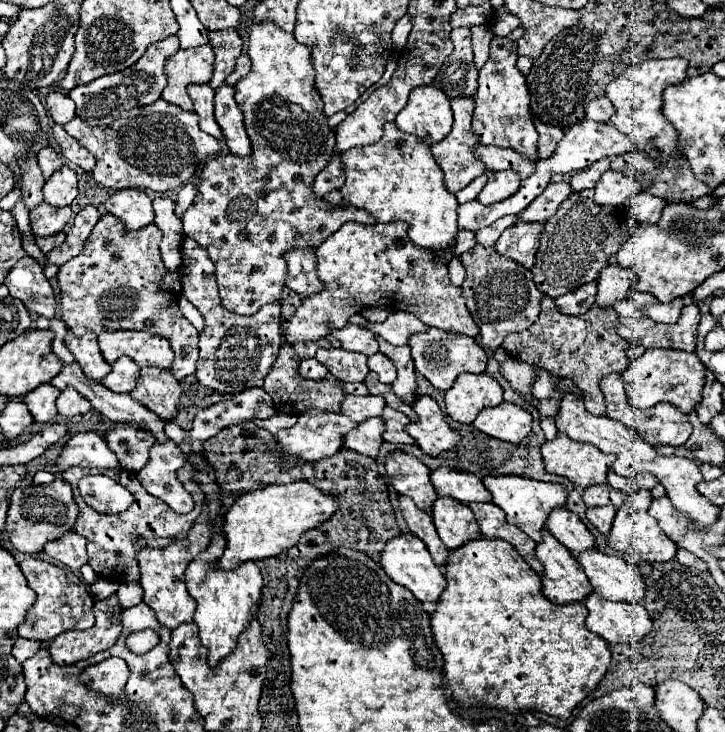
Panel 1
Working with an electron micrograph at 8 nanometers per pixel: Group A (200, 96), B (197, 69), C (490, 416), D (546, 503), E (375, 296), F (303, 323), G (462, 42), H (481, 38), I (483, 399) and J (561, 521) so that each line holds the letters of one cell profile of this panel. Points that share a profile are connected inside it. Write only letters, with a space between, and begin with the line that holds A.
A
B
C
D
E F
G
H
I
J

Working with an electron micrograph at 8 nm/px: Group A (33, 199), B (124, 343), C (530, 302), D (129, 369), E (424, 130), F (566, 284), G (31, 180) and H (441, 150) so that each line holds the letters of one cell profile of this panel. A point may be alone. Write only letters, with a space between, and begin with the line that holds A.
A G
B
C
D
E
F
H

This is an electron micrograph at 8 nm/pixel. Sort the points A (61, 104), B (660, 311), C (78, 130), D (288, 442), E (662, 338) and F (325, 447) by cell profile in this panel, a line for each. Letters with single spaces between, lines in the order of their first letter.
A
B
C
D F
E

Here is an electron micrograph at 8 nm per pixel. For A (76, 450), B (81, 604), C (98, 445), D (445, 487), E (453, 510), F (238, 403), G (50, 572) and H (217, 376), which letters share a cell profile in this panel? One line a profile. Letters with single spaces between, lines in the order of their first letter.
A C
B G
D
E
F
H

